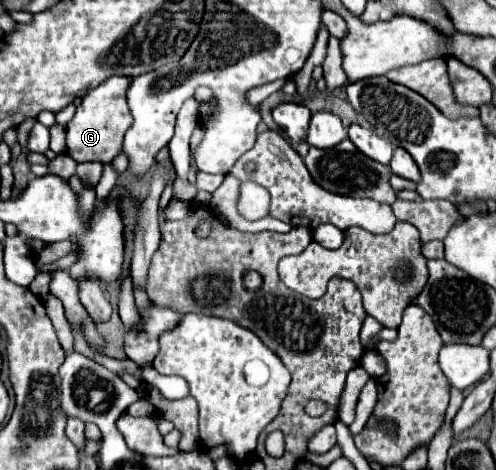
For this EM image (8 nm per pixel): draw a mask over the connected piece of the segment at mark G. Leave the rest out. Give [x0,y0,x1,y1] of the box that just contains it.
[67,75,133,163]

